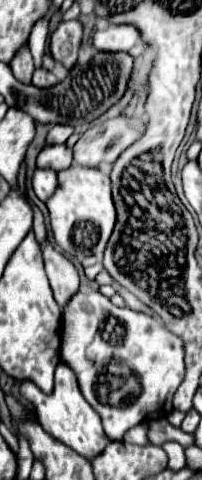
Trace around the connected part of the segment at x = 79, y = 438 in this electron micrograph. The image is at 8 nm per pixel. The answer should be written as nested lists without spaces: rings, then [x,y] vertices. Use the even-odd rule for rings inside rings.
[[[60,362],[56,366],[56,374],[54,374],[54,390],[50,394],[44,394],[42,390],[38,390],[38,386],[30,380],[20,384],[20,396],[22,400],[26,400],[28,404],[34,406],[40,424],[44,426],[44,430],[48,434],[52,434],[56,440],[64,442],[66,446],[70,446],[72,450],[76,450],[78,454],[92,458],[96,456],[100,450],[104,450],[104,446],[110,442],[108,436],[102,430],[100,424],[100,416],[92,410],[92,406],[84,400],[84,396],[80,394],[76,376],[72,372],[72,368],[64,362]]]

